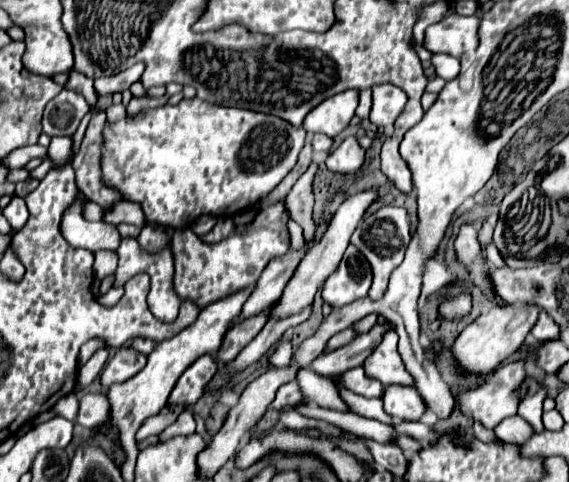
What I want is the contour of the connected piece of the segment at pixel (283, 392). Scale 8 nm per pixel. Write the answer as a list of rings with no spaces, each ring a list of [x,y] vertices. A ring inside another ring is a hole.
[[[291,381],[291,383],[285,383],[283,387],[279,387],[277,397],[271,403],[271,407],[277,409],[277,411],[281,411],[281,409],[285,409],[289,405],[297,405],[297,403],[307,403],[307,401],[305,401],[305,397],[303,397],[301,387],[297,385],[297,381]]]

